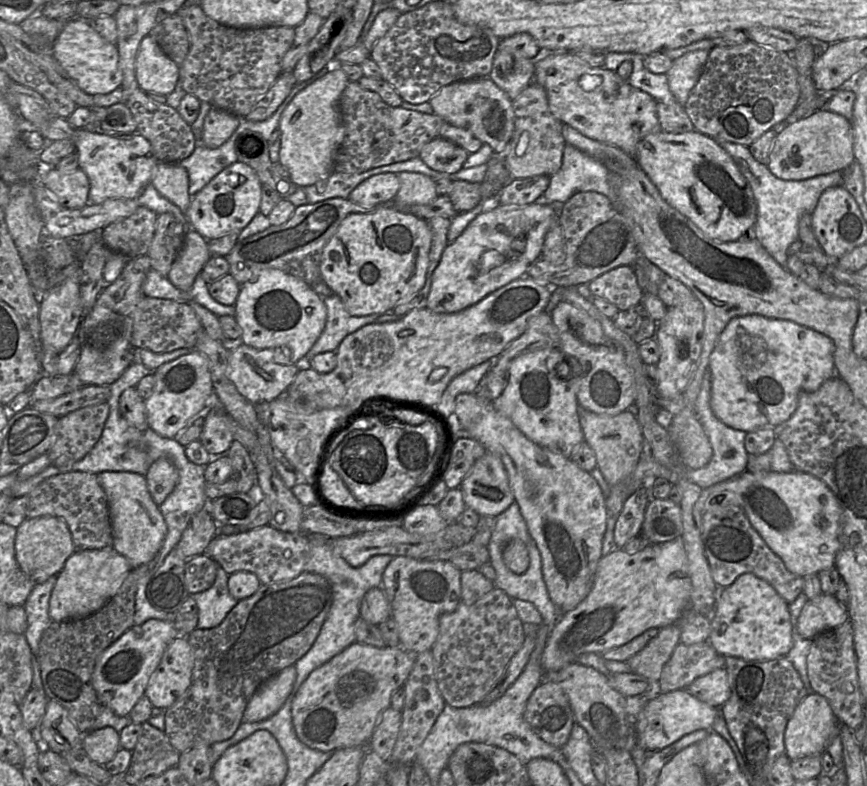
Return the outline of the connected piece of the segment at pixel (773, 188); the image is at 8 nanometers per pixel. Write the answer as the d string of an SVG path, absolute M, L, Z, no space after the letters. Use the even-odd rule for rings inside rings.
M719 142L732 157L742 175L747 180L757 204L757 220L751 236L757 239L766 251L786 268L787 248L799 237L799 219L802 214L812 214L820 195L825 189L843 184L843 172L834 171L804 180L782 180L773 175L767 165L758 162L748 146Z

